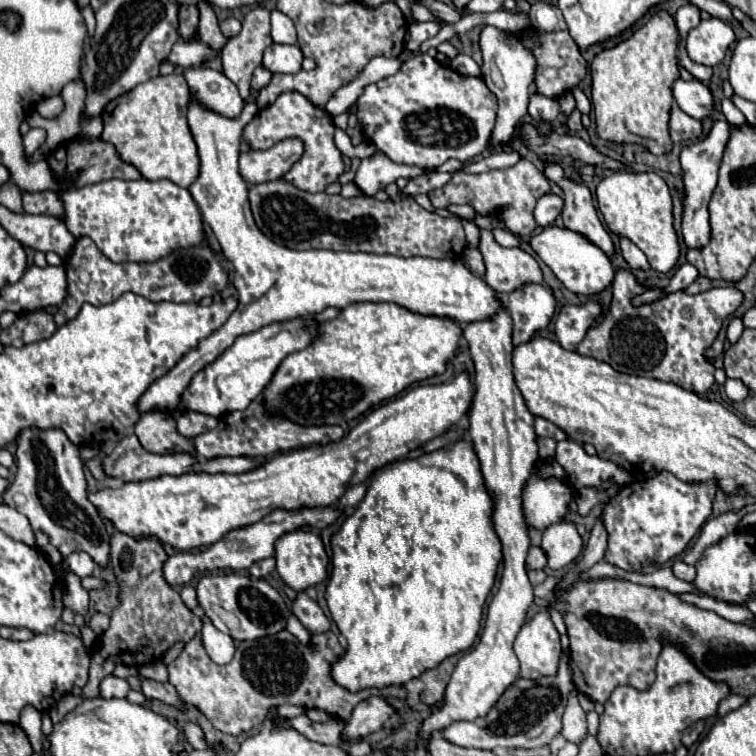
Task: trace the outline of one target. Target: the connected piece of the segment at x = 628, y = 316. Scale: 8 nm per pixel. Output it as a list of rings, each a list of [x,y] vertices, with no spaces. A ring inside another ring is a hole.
[[[618,270],[612,304],[600,322],[586,332],[586,338],[578,344],[578,352],[612,364],[618,372],[676,382],[686,390],[704,394],[714,384],[714,366],[704,358],[704,350],[716,340],[724,318],[742,304],[742,292],[736,288],[712,288],[696,296],[674,292],[654,304],[634,308],[630,300],[638,292],[644,292],[644,286],[634,274]]]

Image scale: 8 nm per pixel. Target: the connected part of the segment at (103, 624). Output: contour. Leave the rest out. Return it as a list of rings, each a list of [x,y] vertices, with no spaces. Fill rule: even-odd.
[[[94,614],[92,620],[90,620],[90,628],[96,632],[96,634],[102,634],[108,630],[108,624],[110,624],[110,618],[106,614]]]

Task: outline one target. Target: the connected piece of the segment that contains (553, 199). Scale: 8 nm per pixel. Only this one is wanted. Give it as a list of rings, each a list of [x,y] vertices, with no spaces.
[[[552,192],[544,194],[544,196],[538,200],[536,210],[534,210],[536,224],[538,224],[540,228],[550,226],[550,224],[552,224],[552,222],[554,222],[554,220],[560,216],[562,208],[564,208],[564,200],[562,200],[562,196],[552,194]]]

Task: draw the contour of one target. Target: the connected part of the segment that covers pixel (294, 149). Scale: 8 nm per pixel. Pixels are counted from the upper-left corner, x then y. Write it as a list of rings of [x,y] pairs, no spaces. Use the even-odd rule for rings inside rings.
[[[296,138],[282,140],[268,150],[250,150],[240,154],[240,174],[248,184],[260,184],[268,180],[278,180],[300,160],[304,154],[304,144]]]

